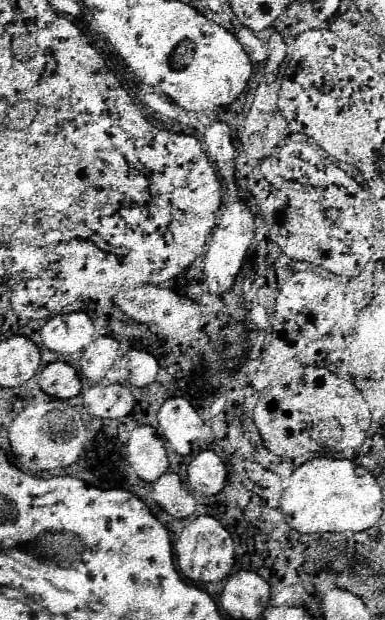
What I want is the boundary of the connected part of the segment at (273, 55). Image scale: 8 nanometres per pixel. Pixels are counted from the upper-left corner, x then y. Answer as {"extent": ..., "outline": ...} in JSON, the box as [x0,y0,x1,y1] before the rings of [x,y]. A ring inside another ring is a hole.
{"extent":[265,35,287,75],"outline":[[[273,35],[271,41],[269,41],[269,57],[265,61],[265,71],[275,75],[277,73],[277,67],[279,63],[285,59],[285,51],[287,51],[287,45],[283,41],[281,35]]]}

